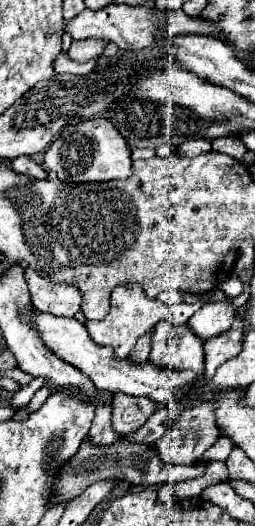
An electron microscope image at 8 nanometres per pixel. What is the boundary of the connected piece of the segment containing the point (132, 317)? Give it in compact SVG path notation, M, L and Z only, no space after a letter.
M138 284L116 286L116 288L112 290L112 294L110 294L110 310L108 310L108 314L106 314L102 320L98 320L98 322L86 322L86 328L88 328L88 332L90 332L90 338L92 338L96 344L100 344L100 346L112 346L112 348L116 350L116 358L126 358L126 356L132 352L136 340L138 340L142 334L152 332L154 326L158 326L160 320L172 316L174 324L186 324L188 318L190 318L198 308L202 308L202 306L210 300L212 294L216 294L216 290L210 290L210 292L206 292L206 294L200 294L194 304L176 304L176 306L170 308L170 306L166 306L166 304L160 302L160 300L150 300L150 298L146 298L142 286L138 286Z

